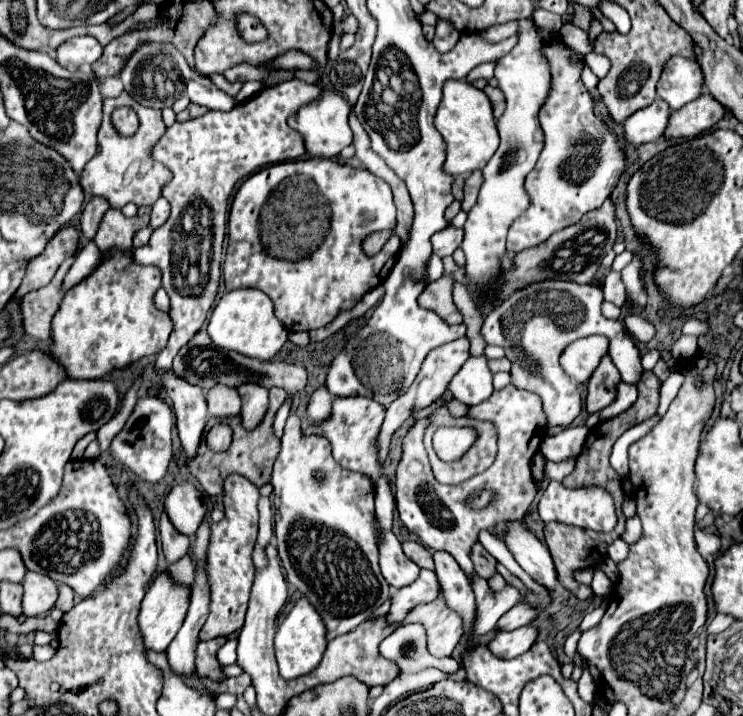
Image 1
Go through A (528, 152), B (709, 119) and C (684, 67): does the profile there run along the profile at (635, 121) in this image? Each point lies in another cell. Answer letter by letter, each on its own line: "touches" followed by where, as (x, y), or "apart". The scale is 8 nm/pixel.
A: apart
B: touches (668, 123)
C: touches (665, 102)

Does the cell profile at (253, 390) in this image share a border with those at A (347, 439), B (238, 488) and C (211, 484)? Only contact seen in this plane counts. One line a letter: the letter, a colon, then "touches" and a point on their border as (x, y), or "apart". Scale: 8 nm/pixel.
A: apart
B: apart
C: touches (262, 416)

